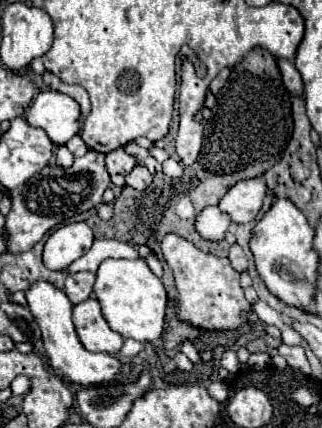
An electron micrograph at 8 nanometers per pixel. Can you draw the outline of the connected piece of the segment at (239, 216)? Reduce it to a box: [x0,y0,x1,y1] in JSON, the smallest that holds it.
[219,179,267,223]

